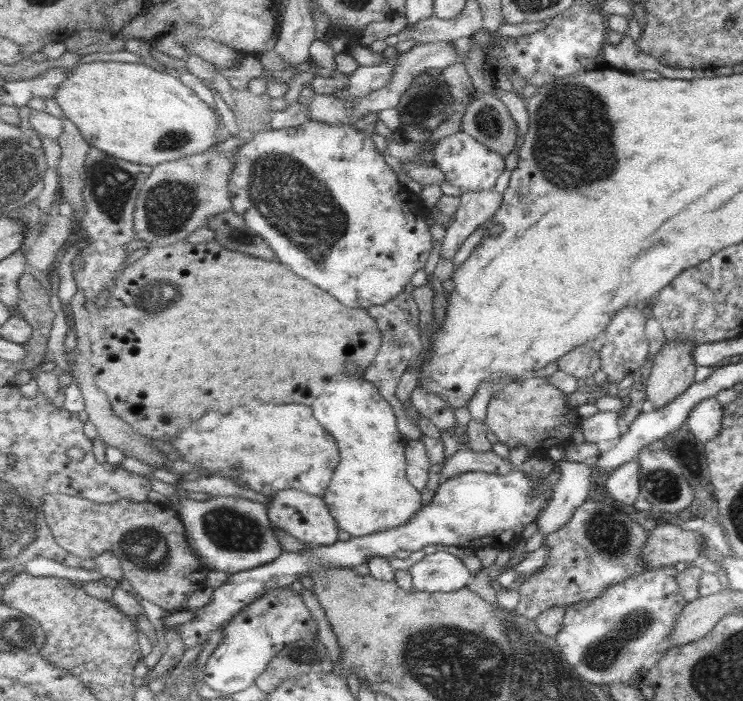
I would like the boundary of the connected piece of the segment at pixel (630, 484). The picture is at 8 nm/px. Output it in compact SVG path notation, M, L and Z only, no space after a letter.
M636 460L624 463L606 481L605 490L609 491L616 505L629 506L640 497L640 465Z

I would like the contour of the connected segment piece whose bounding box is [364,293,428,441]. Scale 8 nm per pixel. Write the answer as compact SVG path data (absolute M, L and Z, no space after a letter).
M412 294L401 295L388 302L386 305L376 305L370 308L370 313L380 322L380 328L383 329L384 346L379 353L379 359L368 369L364 377L372 381L383 393L384 398L395 408L396 415L399 417L399 430L410 440L420 440L423 438L423 432L418 428L416 420L410 416L410 412L399 399L397 390L406 374L407 368L416 366L422 362L422 356L428 354L426 343L420 332L420 306Z

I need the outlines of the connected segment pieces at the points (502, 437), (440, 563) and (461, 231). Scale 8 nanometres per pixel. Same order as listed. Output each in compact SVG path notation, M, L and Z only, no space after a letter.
M542 373L538 377L526 376L505 387L498 387L488 406L486 426L510 450L524 444L529 447L533 456L547 455L553 446L572 443L574 432L582 429L582 416L578 407L570 404L567 394L551 384Z
M445 551L426 555L408 570L413 574L416 589L428 592L462 590L475 576L458 556Z
M498 191L463 193L462 204L455 215L455 220L448 225L445 240L441 246L443 258L456 258L466 240L478 230L487 225L505 201L504 194Z

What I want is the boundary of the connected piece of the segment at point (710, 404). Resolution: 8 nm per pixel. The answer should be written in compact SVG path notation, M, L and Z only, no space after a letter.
M716 397L701 400L688 414L686 424L698 442L706 444L722 429L723 405Z

